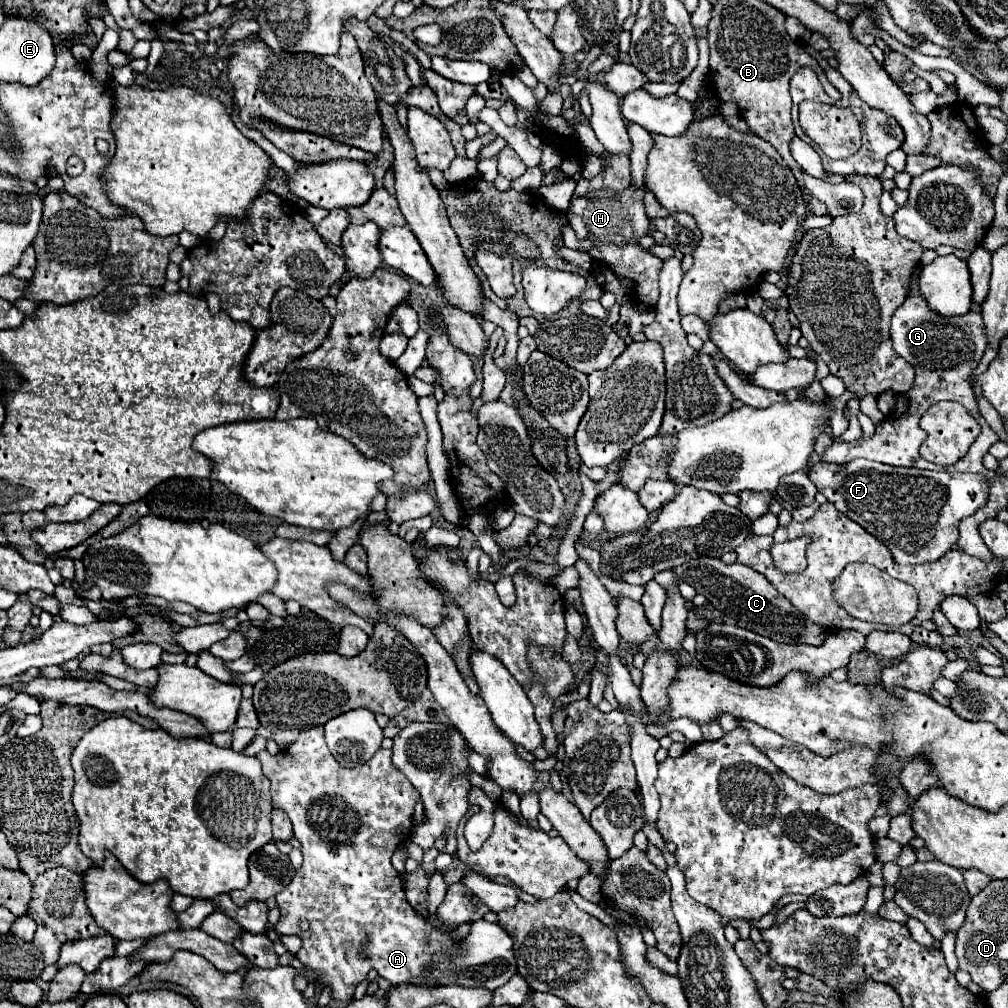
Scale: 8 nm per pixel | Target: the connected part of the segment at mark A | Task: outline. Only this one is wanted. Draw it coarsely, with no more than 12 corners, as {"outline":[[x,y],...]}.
{"outline":[[324,728],[258,760],[304,856],[276,896],[312,984],[424,984],[462,938],[390,862],[420,794]]}

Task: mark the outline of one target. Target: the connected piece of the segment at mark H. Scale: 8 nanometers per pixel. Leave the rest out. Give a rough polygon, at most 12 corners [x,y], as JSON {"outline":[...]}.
{"outline":[[644,186],[590,190],[566,212],[590,256],[658,302],[662,260],[642,248]]}

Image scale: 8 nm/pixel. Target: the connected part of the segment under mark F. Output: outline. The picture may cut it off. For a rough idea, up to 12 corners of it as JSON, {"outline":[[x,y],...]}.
{"outline":[[816,462],[808,476],[896,564],[928,564],[982,474]]}

